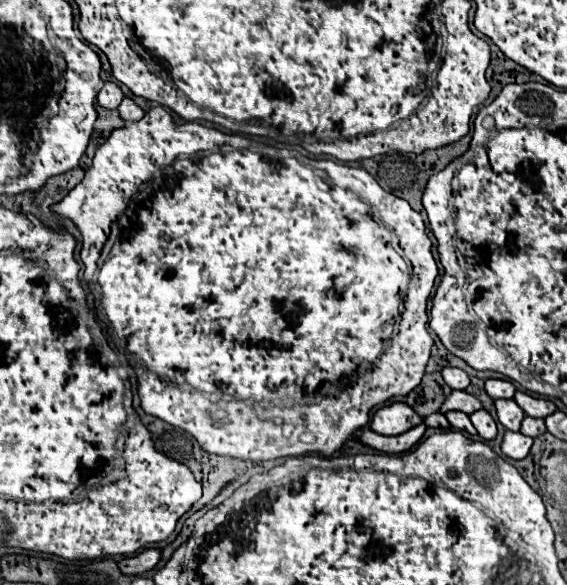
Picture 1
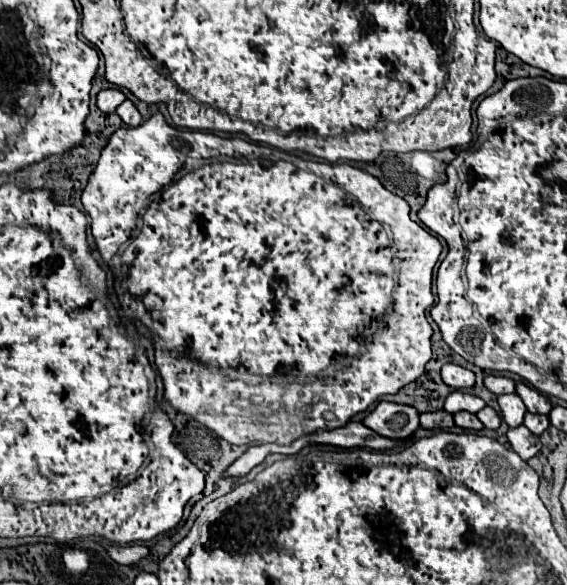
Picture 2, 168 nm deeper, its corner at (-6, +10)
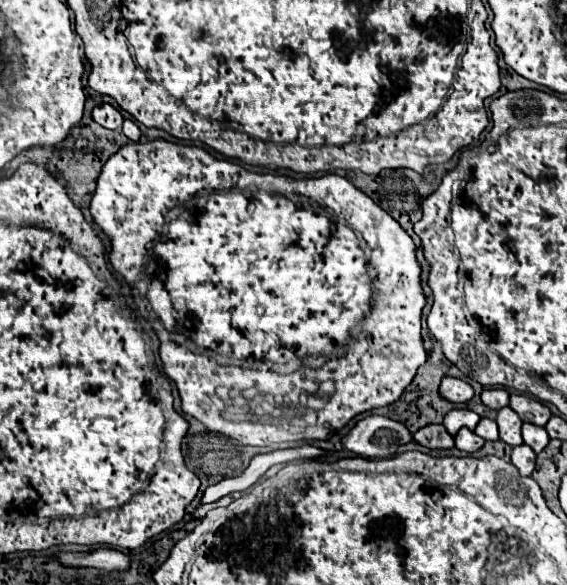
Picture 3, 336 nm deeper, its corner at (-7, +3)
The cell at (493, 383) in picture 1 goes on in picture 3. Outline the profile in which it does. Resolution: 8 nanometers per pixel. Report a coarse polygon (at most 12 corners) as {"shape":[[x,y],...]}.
{"shape":[[503,388],[481,392],[487,408],[501,410],[509,404],[509,392]]}

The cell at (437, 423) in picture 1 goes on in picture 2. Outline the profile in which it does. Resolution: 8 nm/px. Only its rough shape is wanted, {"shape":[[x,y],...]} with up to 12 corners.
{"shape":[[442,409],[422,413],[424,429],[450,429],[452,415]]}

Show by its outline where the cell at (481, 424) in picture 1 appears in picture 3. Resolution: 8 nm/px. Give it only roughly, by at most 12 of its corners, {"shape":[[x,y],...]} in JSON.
{"shape":[[481,418],[473,430],[483,440],[497,440],[495,422]]}

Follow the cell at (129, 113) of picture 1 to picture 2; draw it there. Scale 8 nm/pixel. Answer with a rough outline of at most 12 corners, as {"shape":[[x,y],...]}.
{"shape":[[130,99],[118,105],[116,113],[126,125],[136,127],[142,115]]}

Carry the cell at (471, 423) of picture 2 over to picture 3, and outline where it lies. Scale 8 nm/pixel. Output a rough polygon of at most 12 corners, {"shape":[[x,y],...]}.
{"shape":[[461,428],[455,448],[467,454],[483,448],[485,440],[471,430]]}

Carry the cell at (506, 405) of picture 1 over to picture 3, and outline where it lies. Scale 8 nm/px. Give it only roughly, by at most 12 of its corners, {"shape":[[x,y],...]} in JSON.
{"shape":[[507,408],[497,412],[499,440],[521,444],[521,420]]}

